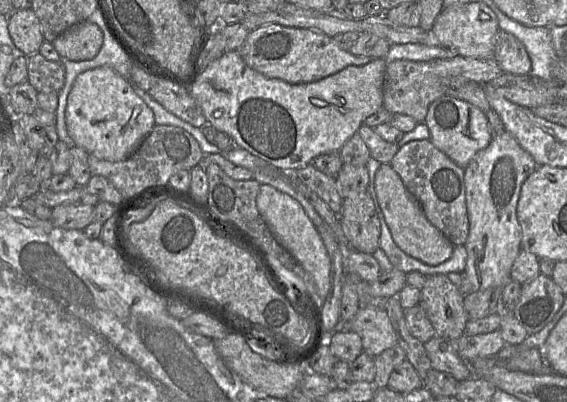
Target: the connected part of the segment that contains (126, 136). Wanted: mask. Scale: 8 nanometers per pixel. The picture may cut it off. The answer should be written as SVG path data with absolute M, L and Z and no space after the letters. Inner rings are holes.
M101 66L80 73L74 80L65 107L67 131L75 146L88 154L111 162L123 161L130 157L141 145L155 126L153 111L147 106L130 83L108 66Z

